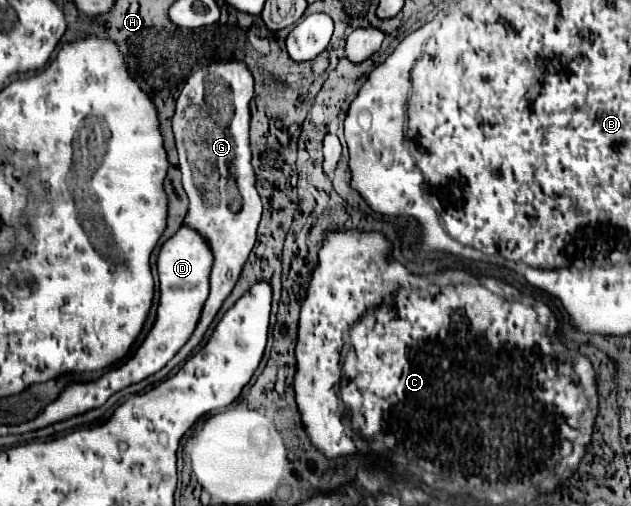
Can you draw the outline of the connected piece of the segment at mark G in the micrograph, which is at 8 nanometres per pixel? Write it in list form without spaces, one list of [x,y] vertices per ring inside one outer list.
[[[214,61],[188,77],[176,103],[172,129],[180,155],[182,185],[190,199],[190,209],[184,223],[208,239],[214,253],[214,267],[210,275],[210,295],[202,309],[202,317],[190,341],[166,365],[164,371],[168,373],[176,365],[184,363],[202,341],[208,325],[238,281],[238,275],[256,243],[256,229],[262,217],[262,199],[256,191],[256,173],[252,167],[248,133],[252,91],[254,79],[244,63]]]

